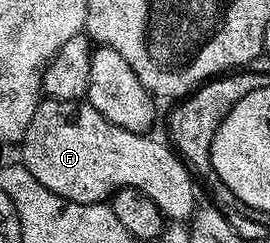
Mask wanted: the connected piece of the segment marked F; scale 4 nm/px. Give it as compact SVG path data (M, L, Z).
M41 99L38 110L34 110L34 118L30 118L30 126L19 145L19 159L34 174L46 190L58 194L69 204L98 204L107 201L113 192L120 188L142 190L158 210L169 221L191 221L193 212L198 207L196 188L192 185L193 173L183 159L167 143L151 140L151 135L143 132L131 132L114 122L110 122L94 106L78 100Z

